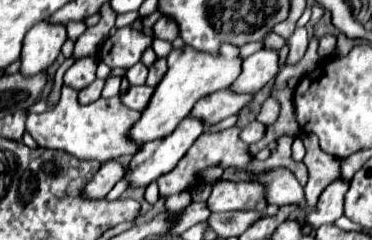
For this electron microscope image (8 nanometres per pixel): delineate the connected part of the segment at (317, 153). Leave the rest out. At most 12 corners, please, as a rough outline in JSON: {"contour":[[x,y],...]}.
{"contour":[[297,134],[307,154],[309,168],[305,196],[317,204],[325,186],[339,176],[341,160],[319,148],[317,136]]}

